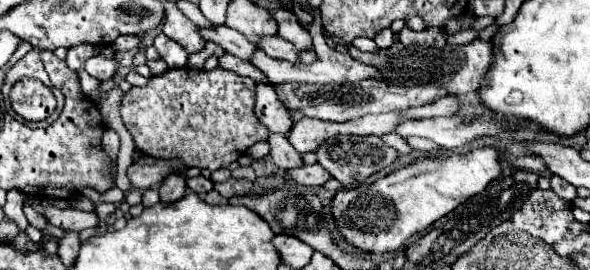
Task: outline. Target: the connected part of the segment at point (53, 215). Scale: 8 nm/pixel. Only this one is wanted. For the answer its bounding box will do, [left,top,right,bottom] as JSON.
[41,200,99,232]

